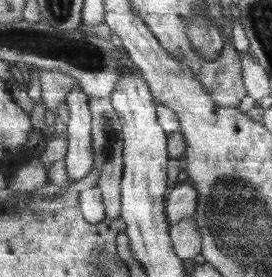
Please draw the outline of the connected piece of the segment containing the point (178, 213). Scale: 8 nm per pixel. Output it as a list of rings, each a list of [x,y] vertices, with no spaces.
[[[190,181],[181,182],[176,187],[170,188],[166,198],[167,222],[170,226],[196,216],[198,199],[199,191]]]

